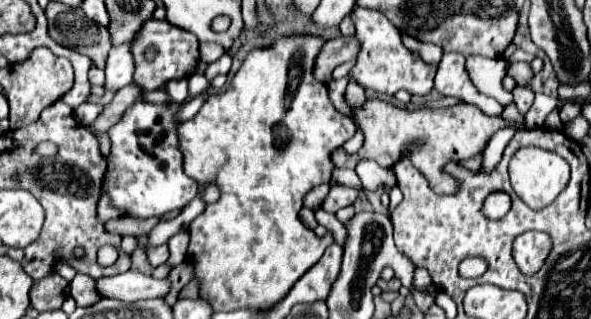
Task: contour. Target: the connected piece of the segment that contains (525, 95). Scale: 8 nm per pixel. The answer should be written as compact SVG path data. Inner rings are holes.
M516 86L512 90L512 94L514 94L514 104L518 106L518 110L522 114L526 114L528 108L532 106L532 102L534 102L534 92L530 88L526 88L526 86Z

